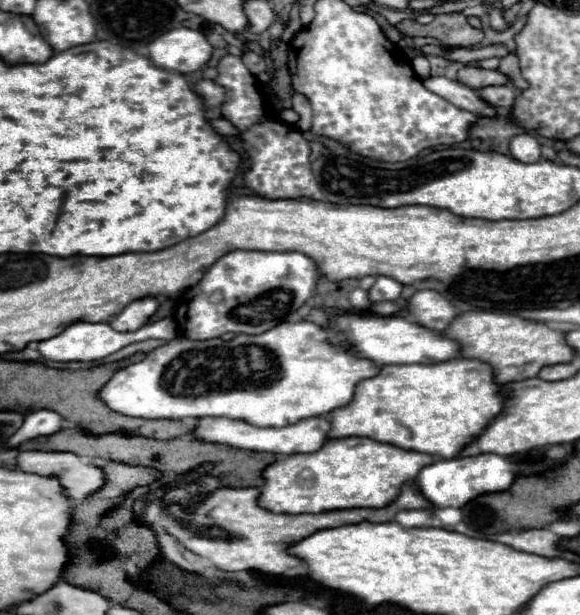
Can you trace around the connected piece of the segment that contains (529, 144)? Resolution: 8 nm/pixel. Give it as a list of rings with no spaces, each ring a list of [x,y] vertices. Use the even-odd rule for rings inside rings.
[[[531,133],[515,135],[509,143],[509,151],[517,161],[523,163],[535,163],[541,159],[541,145]]]

